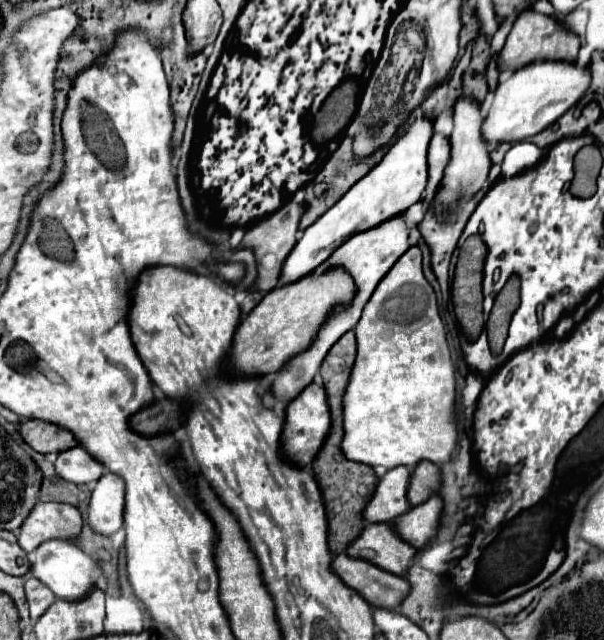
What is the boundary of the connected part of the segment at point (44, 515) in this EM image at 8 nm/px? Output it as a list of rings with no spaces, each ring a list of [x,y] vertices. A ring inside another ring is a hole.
[[[36,502],[18,530],[18,544],[30,552],[48,538],[72,540],[82,526],[82,516],[76,506],[56,502]]]

